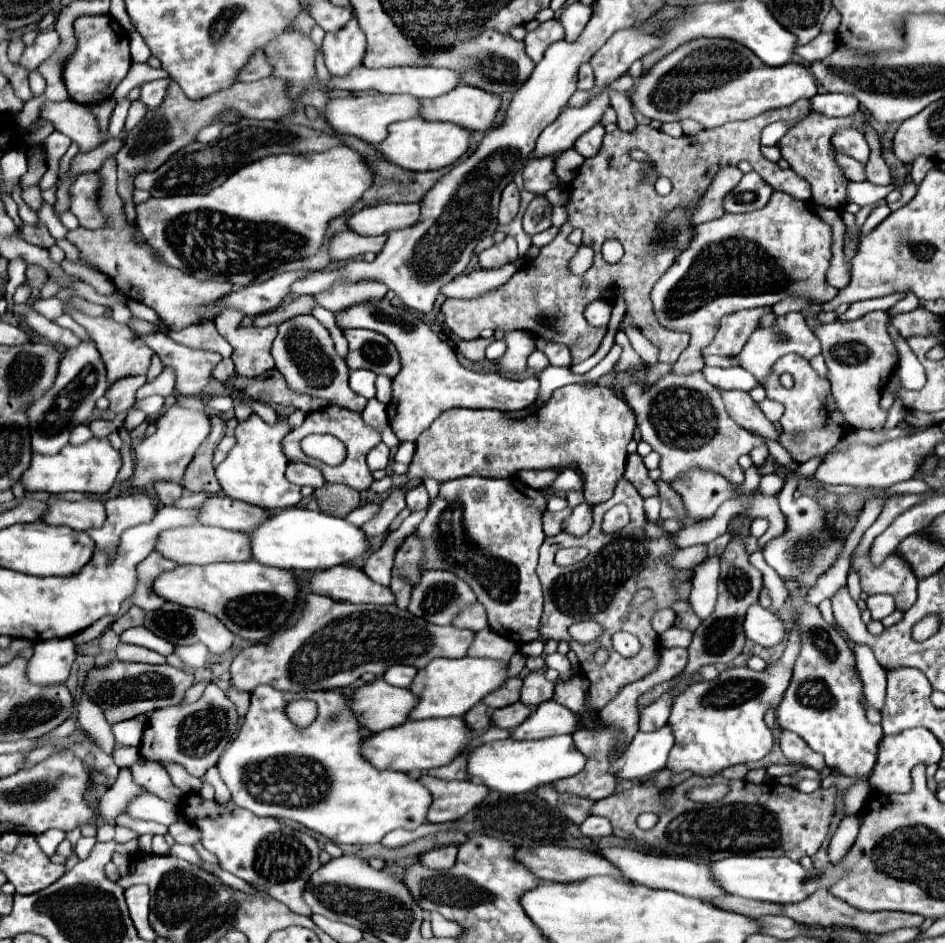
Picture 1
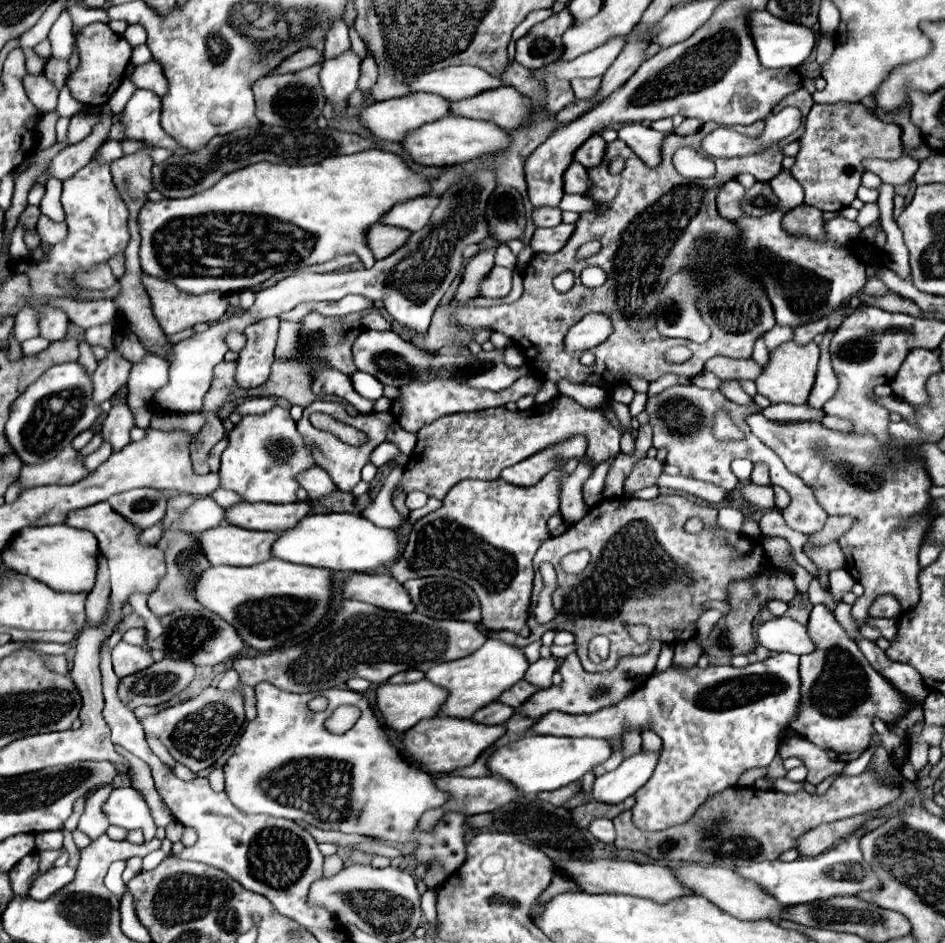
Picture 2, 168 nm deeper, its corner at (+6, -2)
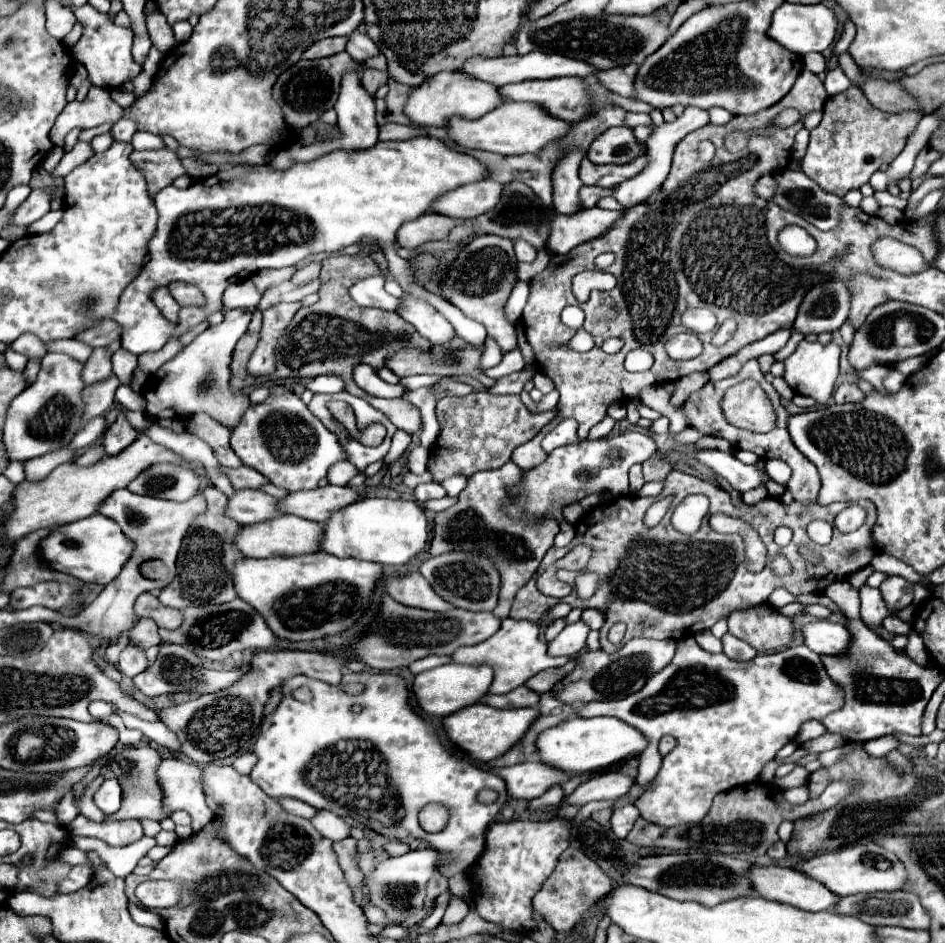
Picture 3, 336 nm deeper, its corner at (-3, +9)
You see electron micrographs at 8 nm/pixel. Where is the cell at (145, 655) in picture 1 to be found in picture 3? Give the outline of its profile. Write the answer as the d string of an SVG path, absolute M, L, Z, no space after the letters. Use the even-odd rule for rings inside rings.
M128 643L122 653L120 653L120 661L118 661L118 669L126 675L126 677L134 677L138 673L142 673L148 667L148 659L146 659L146 651L138 649L136 645Z

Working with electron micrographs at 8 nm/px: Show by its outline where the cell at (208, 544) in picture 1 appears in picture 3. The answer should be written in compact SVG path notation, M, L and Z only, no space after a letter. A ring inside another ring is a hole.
M282 515L274 517L274 521L260 521L258 525L244 525L236 533L236 547L244 553L244 557L292 557L302 553L318 551L318 537L322 535L322 525L296 517L296 515Z

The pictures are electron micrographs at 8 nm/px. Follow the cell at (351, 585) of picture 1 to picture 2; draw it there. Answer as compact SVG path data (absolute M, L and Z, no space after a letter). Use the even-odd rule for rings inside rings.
M385 572L349 576L343 586L343 596L373 604L383 610L393 610L401 614L415 612L415 604L409 592L391 574Z

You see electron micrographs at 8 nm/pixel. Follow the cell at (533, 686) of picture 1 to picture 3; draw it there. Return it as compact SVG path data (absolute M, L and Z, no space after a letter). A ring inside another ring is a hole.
M582 621L566 625L562 629L562 633L554 641L548 643L548 653L552 657L560 657L560 655L564 655L564 657L576 657L582 651L584 643L586 643L588 631L590 629Z

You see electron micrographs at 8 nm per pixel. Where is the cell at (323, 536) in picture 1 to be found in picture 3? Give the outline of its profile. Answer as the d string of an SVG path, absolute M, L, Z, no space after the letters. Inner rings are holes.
M360 499L354 505L336 509L324 523L320 549L336 557L354 557L382 565L404 565L428 543L430 527L424 509L402 499Z

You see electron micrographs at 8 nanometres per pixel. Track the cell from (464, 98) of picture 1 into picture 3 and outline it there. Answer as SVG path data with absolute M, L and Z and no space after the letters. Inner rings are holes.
M558 77L546 81L522 81L498 89L506 101L534 101L552 117L580 121L590 115L586 85L580 77Z

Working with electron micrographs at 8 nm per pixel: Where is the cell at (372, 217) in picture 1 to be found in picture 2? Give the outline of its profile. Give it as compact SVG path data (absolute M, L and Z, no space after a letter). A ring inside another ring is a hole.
M423 196L417 200L409 200L405 204L397 204L397 208L391 208L381 222L397 224L401 228L411 228L411 232L417 232L429 222L439 202L441 202L439 196Z

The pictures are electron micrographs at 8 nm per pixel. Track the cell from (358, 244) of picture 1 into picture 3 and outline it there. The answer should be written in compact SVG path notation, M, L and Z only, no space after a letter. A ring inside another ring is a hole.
M424 213L422 217L408 221L406 225L402 225L402 229L398 229L396 243L408 251L414 251L416 247L428 241L446 239L448 233L456 225L462 225L462 223L464 223L462 219L450 219L450 217L436 215L436 213Z

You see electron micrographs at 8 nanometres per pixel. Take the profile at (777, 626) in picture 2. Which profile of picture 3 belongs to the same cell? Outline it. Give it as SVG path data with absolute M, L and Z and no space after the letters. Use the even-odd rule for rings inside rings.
M828 619L804 623L800 633L804 637L804 645L818 655L844 653L850 643L848 629L842 623L832 623Z

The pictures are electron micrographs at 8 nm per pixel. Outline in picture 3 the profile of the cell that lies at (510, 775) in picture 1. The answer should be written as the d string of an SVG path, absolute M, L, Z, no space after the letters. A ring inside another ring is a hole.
M574 717L542 731L534 745L536 753L540 755L540 763L550 765L560 773L574 775L586 771L600 771L604 767L610 767L612 763L622 761L630 753L642 753L646 747L646 739L640 731L614 717Z

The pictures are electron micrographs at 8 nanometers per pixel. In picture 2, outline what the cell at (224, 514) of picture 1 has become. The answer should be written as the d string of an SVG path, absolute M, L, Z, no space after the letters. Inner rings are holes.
M239 502L229 510L229 524L247 528L247 530L273 530L283 532L295 528L309 512L309 502L293 502L293 504L251 504Z

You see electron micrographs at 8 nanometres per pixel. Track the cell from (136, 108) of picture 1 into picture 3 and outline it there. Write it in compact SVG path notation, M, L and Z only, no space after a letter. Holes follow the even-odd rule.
M111 132L96 136L91 141L91 147L94 153L102 153L106 151L113 143Z

